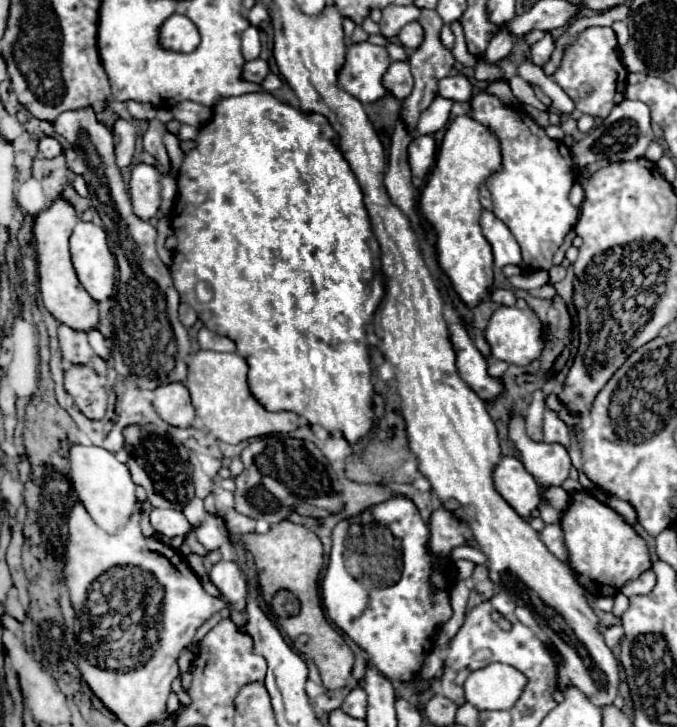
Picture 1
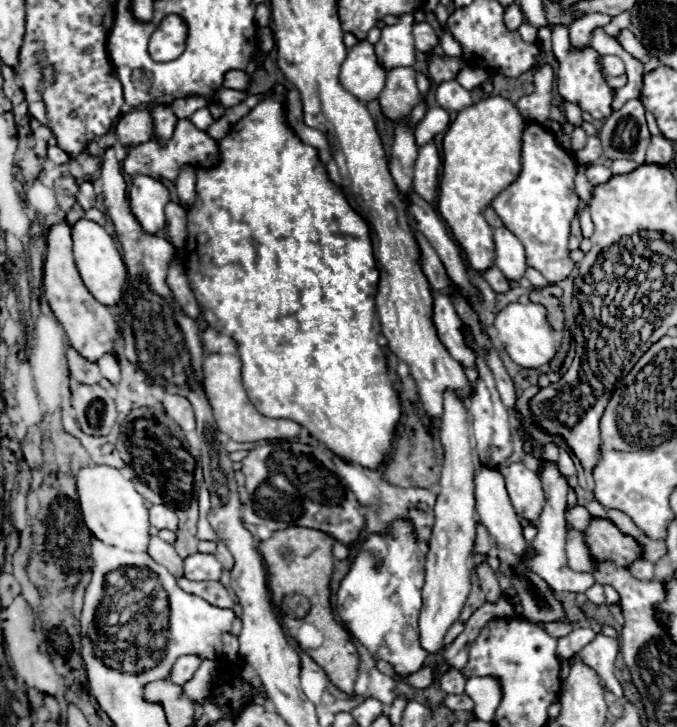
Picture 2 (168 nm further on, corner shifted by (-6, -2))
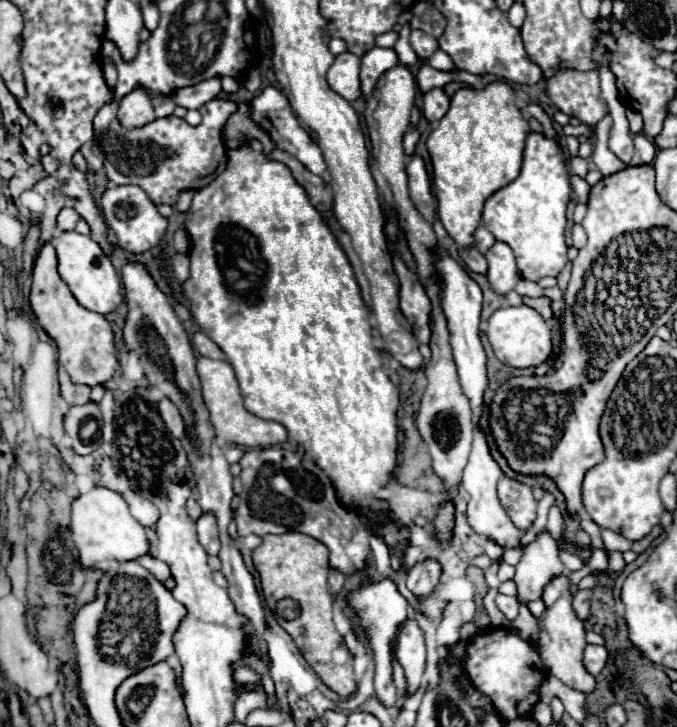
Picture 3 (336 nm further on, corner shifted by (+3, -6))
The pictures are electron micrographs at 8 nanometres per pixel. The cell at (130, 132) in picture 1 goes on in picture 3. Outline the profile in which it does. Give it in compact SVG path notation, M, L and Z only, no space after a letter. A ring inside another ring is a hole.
M141 88L135 92L129 92L119 104L117 118L125 128L141 128L153 122L155 114L153 114L151 98L147 96L147 92L143 92Z

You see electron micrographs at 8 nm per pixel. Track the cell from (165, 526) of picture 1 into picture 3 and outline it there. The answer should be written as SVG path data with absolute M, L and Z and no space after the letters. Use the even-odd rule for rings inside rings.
M125 492L123 494L127 504L129 504L129 510L131 510L131 516L145 528L149 526L155 526L157 520L159 520L159 510L155 508L155 504L151 504L149 500L141 498L141 496L135 496L133 492Z

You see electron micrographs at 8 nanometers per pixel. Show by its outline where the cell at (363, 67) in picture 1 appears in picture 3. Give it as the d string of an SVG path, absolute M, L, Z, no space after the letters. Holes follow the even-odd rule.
M345 52L345 54L335 56L335 62L327 72L329 86L349 102L363 96L361 78L359 78L359 66L361 66L359 56L351 54L351 52Z

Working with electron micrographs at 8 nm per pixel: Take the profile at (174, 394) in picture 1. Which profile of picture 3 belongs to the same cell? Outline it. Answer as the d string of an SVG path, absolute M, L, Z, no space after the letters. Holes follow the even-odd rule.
M163 398L163 400L159 402L159 414L161 414L161 418L163 418L167 430L169 430L175 438L183 438L183 436L185 436L183 418L181 418L177 406L175 406L171 400Z

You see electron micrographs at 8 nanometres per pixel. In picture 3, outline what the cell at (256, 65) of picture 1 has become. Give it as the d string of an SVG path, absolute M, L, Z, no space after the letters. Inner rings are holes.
M209 78L195 86L179 88L179 92L173 94L173 102L183 108L201 108L205 102L217 98L221 94L221 78Z

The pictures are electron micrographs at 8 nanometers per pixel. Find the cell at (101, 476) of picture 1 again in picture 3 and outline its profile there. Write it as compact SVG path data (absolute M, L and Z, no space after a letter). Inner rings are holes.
M103 486L91 488L71 504L71 540L79 550L83 566L91 566L99 560L135 560L143 556L143 552L149 552L145 528L129 514L125 498Z

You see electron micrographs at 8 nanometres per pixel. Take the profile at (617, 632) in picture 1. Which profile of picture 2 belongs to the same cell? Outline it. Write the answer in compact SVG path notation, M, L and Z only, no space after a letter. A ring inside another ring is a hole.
M596 634L596 638L586 644L580 654L578 654L590 668L596 668L598 676L604 680L606 688L610 692L614 692L618 698L622 698L622 686L620 682L614 678L612 668L614 668L614 660L618 656L618 640L616 638L608 638L602 634Z

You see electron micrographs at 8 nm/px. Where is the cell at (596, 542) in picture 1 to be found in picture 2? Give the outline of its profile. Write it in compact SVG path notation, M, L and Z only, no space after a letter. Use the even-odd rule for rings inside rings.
M592 518L584 536L590 554L596 560L614 560L618 566L626 568L642 556L640 544L634 538L624 536L610 520Z

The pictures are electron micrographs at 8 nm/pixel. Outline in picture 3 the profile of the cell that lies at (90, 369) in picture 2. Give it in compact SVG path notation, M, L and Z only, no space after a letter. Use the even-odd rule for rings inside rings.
M59 366L59 384L61 384L61 396L73 406L73 404L87 404L91 388L85 384L75 384L71 382L69 374L65 372L63 366Z

